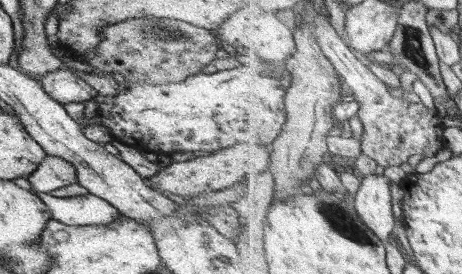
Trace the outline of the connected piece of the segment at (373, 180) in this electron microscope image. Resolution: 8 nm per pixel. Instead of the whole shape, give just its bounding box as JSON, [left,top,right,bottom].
[354,173,396,243]

